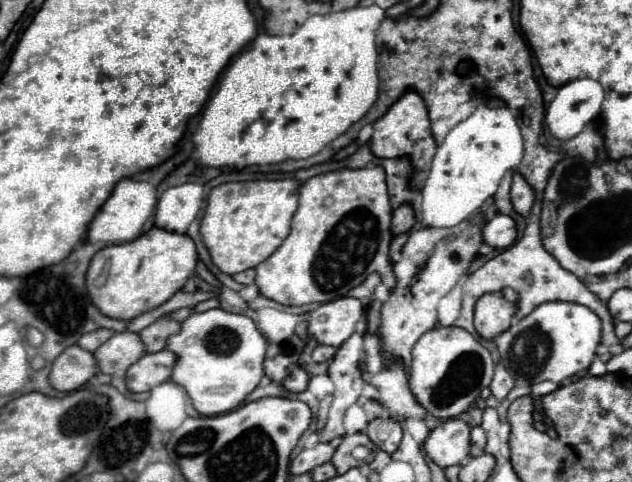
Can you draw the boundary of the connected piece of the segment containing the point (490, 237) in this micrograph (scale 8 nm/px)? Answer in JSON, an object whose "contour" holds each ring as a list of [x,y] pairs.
{"contour":[[[496,214],[484,226],[484,242],[494,248],[508,248],[516,240],[516,222],[506,214]]]}

